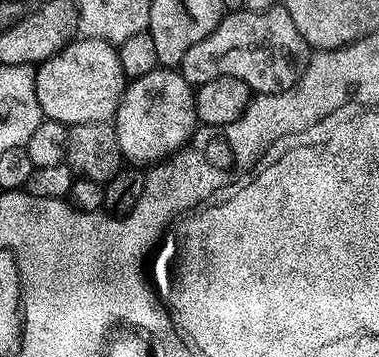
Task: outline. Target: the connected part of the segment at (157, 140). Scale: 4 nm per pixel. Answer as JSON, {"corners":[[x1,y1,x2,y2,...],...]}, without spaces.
{"corners":[[170,67,153,69,148,75,135,77,127,84,112,118,120,151,127,162,149,167,177,153,189,141,199,124,191,89,181,72]]}

